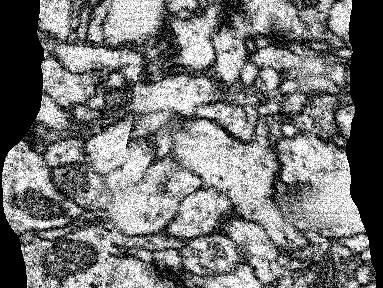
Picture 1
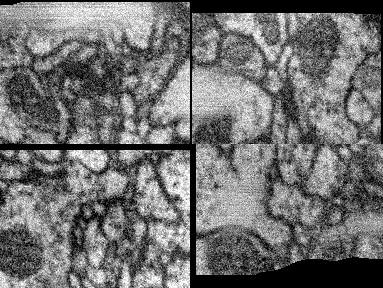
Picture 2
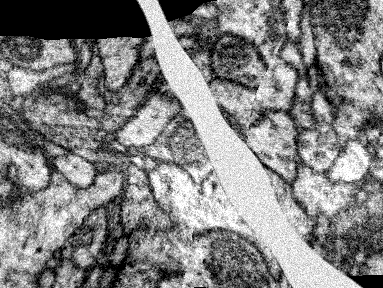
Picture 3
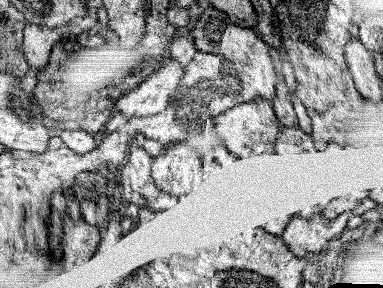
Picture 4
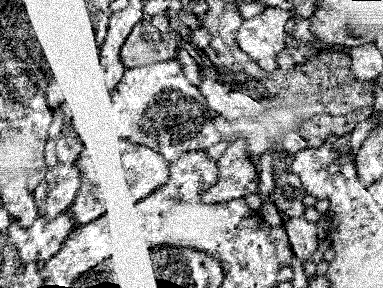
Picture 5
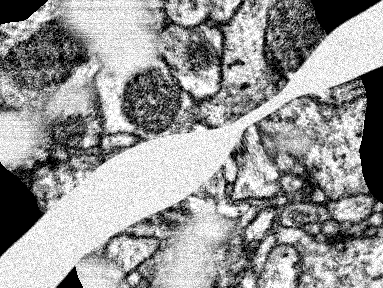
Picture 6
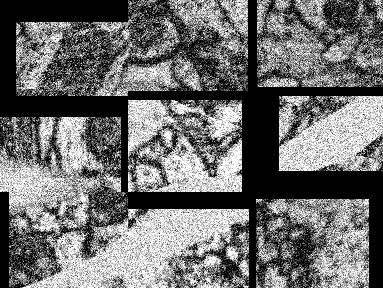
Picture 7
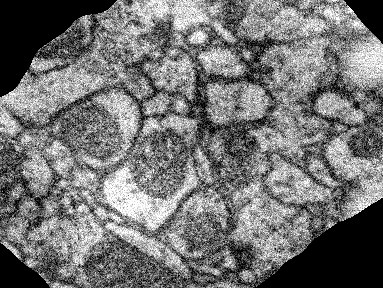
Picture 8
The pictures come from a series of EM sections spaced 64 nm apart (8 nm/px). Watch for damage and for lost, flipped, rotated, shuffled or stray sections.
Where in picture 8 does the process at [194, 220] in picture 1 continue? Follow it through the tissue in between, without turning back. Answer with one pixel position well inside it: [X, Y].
[97, 130]

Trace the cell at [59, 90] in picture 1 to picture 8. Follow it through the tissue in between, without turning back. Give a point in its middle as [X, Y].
[291, 184]

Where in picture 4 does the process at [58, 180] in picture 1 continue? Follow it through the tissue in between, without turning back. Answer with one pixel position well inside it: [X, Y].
[215, 34]

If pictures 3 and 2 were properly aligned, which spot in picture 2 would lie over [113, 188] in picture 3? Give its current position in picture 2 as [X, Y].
[123, 181]

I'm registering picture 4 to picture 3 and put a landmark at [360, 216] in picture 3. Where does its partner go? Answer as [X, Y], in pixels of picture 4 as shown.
[346, 240]

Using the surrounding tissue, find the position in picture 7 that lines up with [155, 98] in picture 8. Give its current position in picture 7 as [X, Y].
[151, 162]

